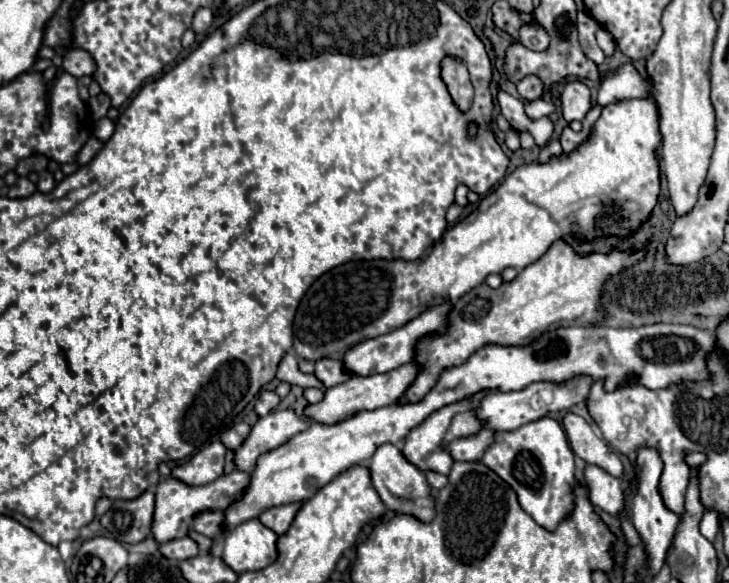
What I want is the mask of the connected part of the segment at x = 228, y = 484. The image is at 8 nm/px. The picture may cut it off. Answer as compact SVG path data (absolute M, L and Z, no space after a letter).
M232 470L230 474L222 474L220 478L204 486L188 486L178 478L160 480L156 486L156 512L152 522L152 534L156 542L168 542L168 540L188 536L192 520L202 512L214 512L214 510L226 512L234 502L238 502L244 496L248 482L250 482L250 474L242 470Z

